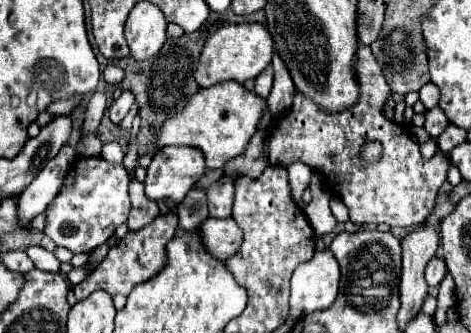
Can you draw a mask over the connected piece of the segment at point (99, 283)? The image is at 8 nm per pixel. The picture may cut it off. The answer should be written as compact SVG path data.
M168 212L168 214L158 214L148 226L144 226L140 230L134 230L134 232L130 230L116 246L110 248L110 252L96 266L96 270L84 282L74 286L76 298L84 300L86 296L90 296L96 290L104 290L112 296L116 296L116 294L128 296L136 284L142 284L148 278L154 278L158 274L158 270L162 270L162 266L168 262L166 244L168 244L168 240L172 240L176 236L176 228L178 228L178 216L174 212Z

